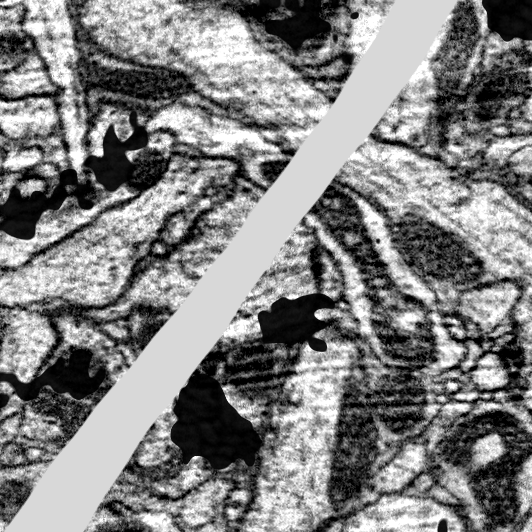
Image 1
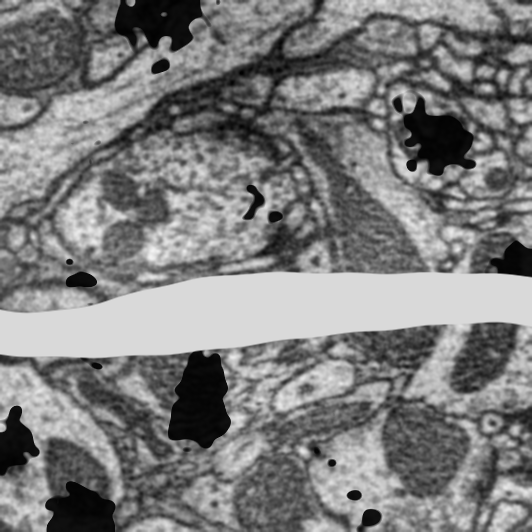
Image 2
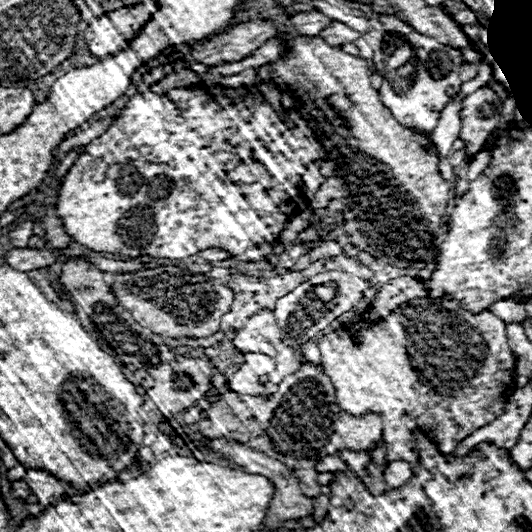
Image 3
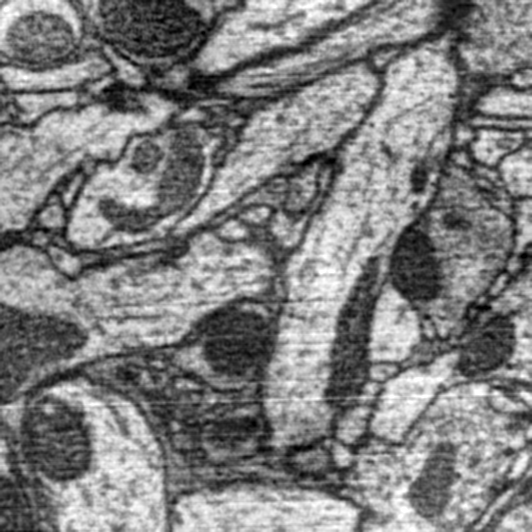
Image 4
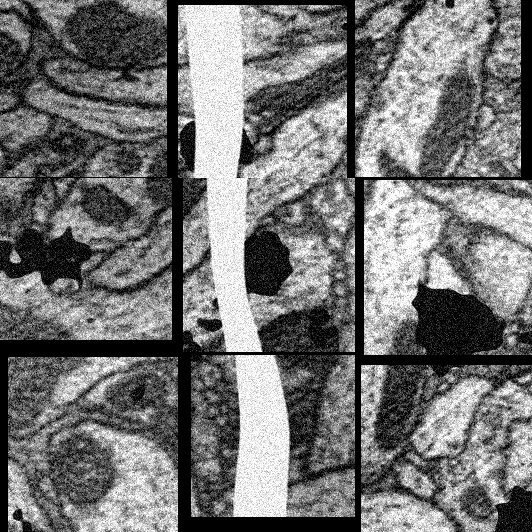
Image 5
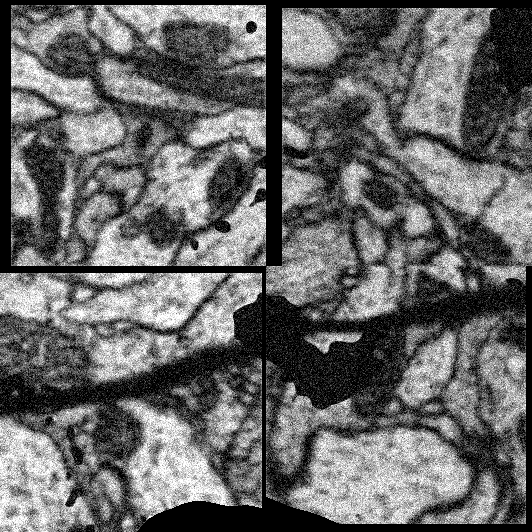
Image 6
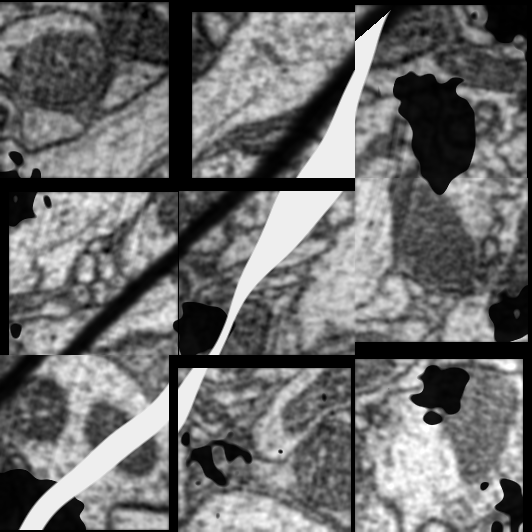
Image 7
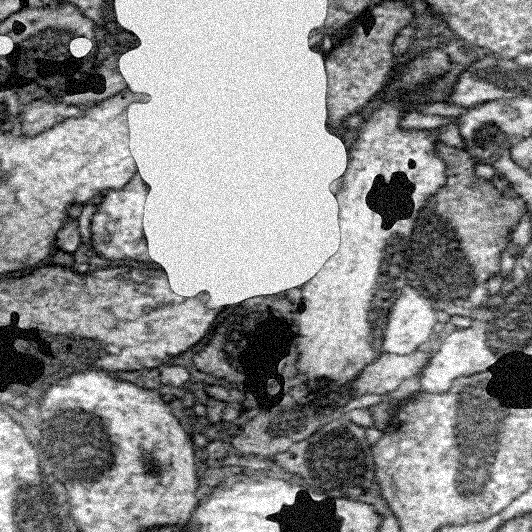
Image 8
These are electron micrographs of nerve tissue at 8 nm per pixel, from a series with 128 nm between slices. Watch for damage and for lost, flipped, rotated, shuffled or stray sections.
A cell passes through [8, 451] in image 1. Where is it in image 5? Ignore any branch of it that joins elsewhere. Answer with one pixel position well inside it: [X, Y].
[47, 485]

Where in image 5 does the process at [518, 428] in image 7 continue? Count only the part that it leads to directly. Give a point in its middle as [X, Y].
[468, 488]

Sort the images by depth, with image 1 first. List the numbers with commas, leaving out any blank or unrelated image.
1, 6, 5, 4, 8, 7, 2, 3

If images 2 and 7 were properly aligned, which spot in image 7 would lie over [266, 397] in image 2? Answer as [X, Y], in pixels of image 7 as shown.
[306, 340]

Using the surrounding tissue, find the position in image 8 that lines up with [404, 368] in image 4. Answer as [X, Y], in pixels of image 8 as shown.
[431, 361]

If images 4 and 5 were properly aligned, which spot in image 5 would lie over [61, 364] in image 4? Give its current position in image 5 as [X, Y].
[75, 381]

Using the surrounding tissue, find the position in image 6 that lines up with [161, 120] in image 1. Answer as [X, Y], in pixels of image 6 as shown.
[241, 128]

